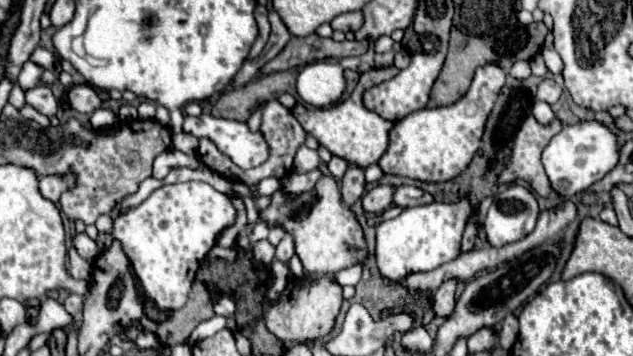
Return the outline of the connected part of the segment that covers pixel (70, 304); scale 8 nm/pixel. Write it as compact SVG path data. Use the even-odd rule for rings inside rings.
M70 294L70 296L64 300L64 308L66 308L66 312L70 312L70 314L74 316L74 314L78 314L78 312L82 310L82 302L84 302L82 296Z

